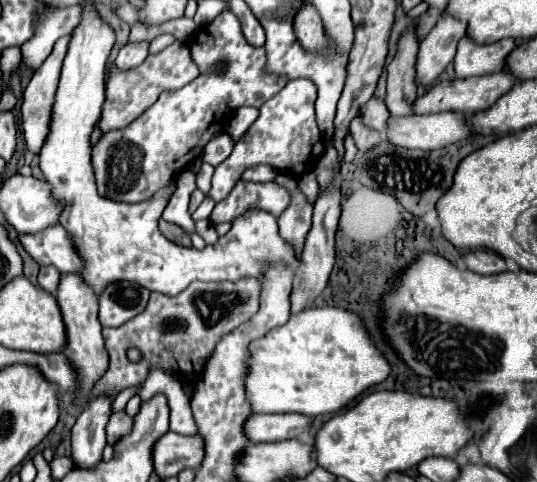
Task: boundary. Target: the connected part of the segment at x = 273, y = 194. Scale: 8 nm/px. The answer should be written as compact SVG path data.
M240 180L240 182L236 182L234 190L222 202L216 204L210 220L214 224L232 222L234 218L238 218L242 212L246 212L250 208L266 210L278 218L290 204L290 200L292 200L290 190L282 188L276 182L254 184L254 182Z

